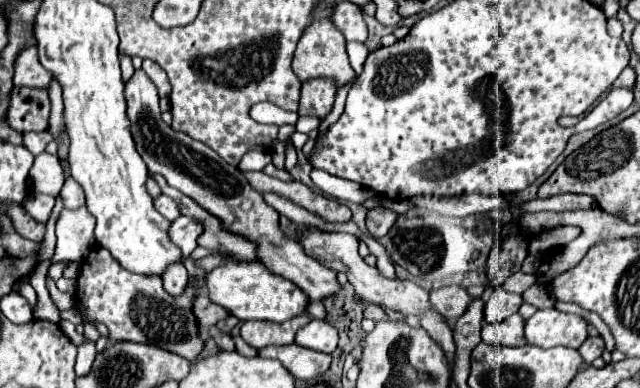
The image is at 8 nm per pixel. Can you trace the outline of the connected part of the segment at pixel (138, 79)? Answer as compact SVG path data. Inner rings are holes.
M142 69L134 71L130 81L124 89L126 95L126 107L128 107L128 119L130 119L130 131L136 143L138 153L142 155L144 163L148 165L150 173L160 173L166 177L168 185L176 187L184 195L192 197L202 209L206 209L210 215L218 217L222 223L222 229L236 233L256 245L256 259L274 275L280 275L294 285L298 285L310 301L322 301L328 295L334 295L340 291L340 285L336 281L336 273L312 257L304 253L300 243L286 237L280 229L280 215L270 205L264 203L262 195L248 185L248 179L240 173L238 167L228 165L216 151L206 147L200 141L194 141L186 133L178 133L166 125L160 115L158 107L158 89L156 85L146 77ZM170 141L178 141L178 145L184 145L190 153L190 161L184 161L184 157L178 161L174 153L170 153Z

